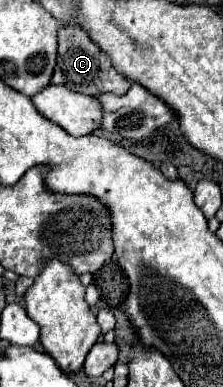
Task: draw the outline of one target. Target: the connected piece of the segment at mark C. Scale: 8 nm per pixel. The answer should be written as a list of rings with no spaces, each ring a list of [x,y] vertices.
[[[71,27],[59,29],[59,57],[51,83],[69,87],[85,95],[101,95],[101,93],[125,95],[131,87],[131,81],[115,71],[111,59],[107,59],[107,55],[95,43],[91,43],[91,39],[83,31]]]

